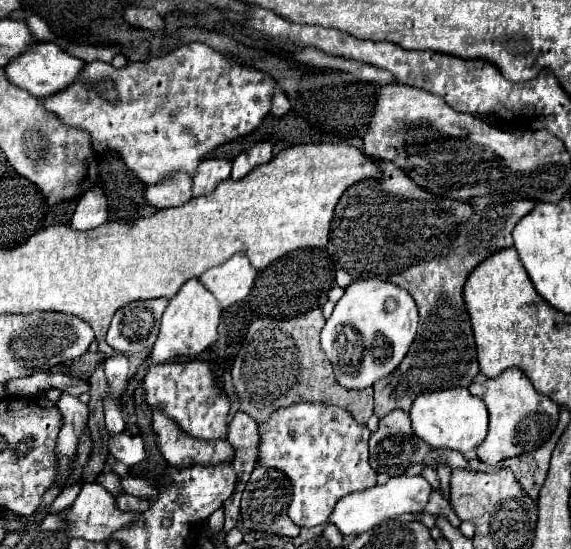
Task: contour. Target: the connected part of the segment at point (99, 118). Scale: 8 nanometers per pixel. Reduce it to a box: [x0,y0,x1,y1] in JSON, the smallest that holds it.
[42,43,276,183]

